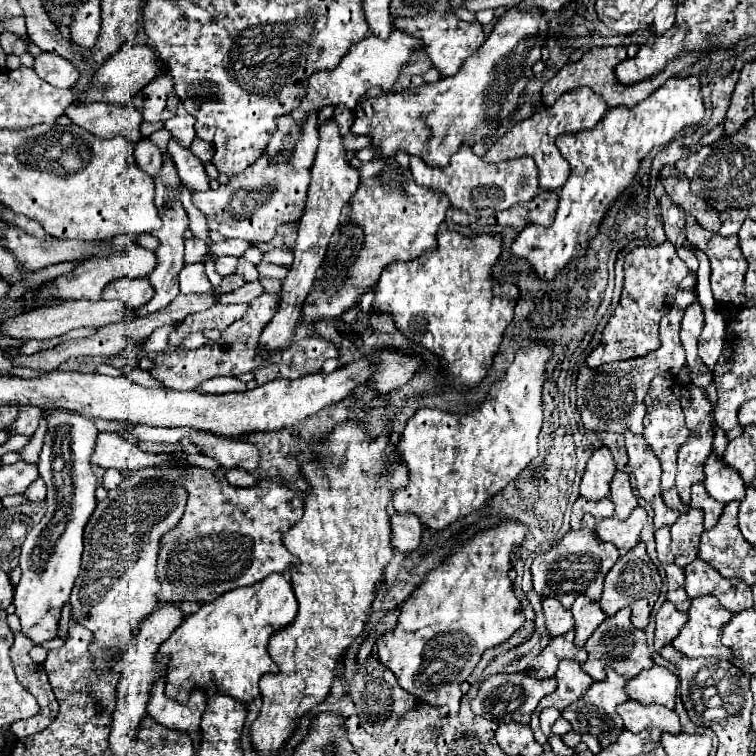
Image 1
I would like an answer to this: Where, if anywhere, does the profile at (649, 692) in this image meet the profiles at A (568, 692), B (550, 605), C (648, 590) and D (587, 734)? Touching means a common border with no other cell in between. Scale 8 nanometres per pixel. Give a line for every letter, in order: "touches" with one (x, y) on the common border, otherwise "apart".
A: apart
B: apart
C: apart
D: touches (625, 690)

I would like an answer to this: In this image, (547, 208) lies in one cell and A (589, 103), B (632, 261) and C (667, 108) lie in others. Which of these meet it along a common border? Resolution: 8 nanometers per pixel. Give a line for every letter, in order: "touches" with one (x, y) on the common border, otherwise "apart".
A: touches (549, 190)
B: apart
C: touches (554, 216)

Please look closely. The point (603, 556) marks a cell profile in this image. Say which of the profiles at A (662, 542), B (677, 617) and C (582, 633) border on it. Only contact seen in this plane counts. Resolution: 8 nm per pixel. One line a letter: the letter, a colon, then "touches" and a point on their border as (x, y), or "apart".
A: apart
B: apart
C: touches (586, 597)

